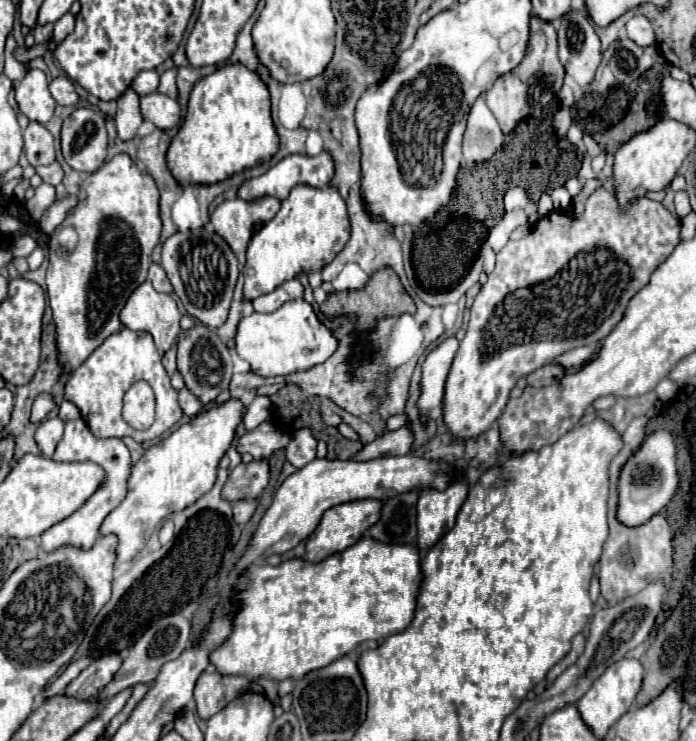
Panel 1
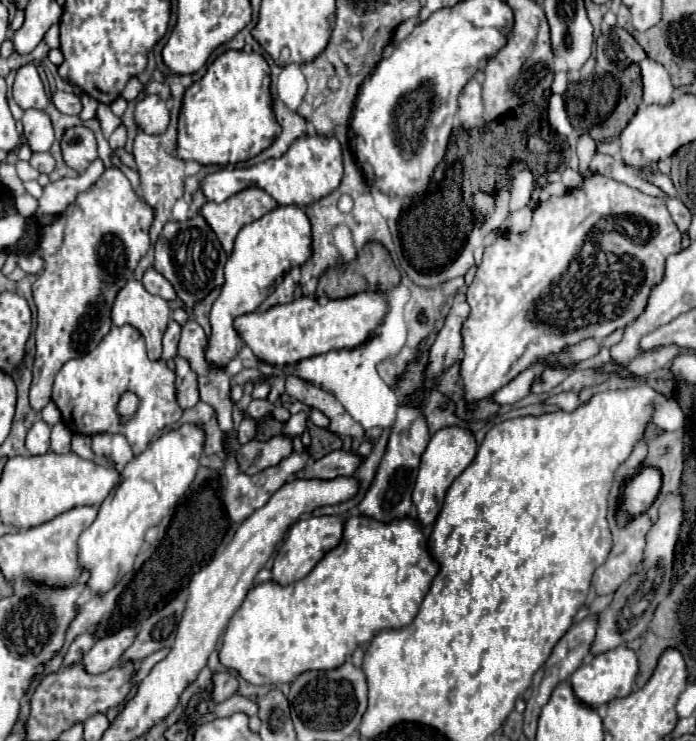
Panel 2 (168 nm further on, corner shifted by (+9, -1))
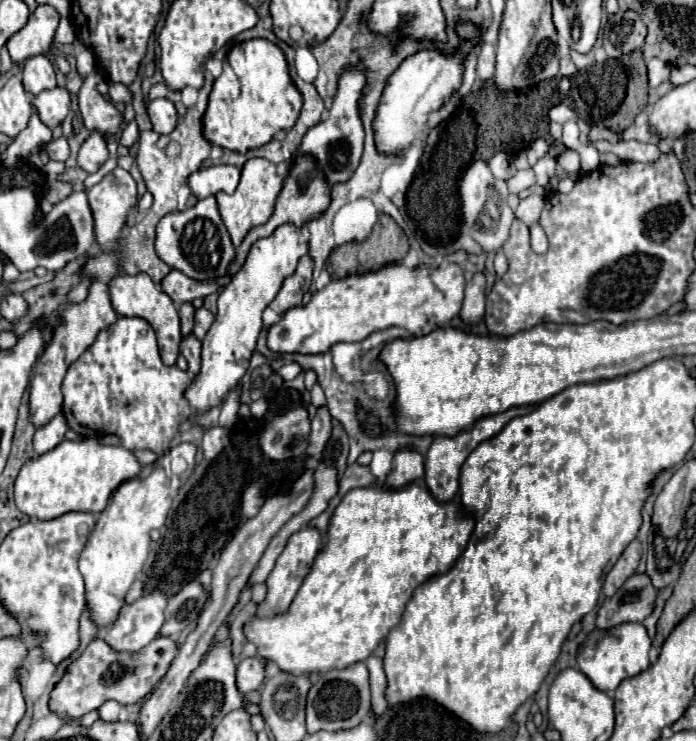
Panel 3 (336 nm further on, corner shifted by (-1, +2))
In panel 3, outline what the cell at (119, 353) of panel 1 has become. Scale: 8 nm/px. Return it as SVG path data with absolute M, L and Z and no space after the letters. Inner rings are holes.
M119 316L115 324L101 330L97 340L73 362L63 378L63 416L71 430L83 438L101 438L113 434L129 450L153 450L163 454L169 450L173 436L179 432L179 424L191 414L185 390L191 384L191 376L177 366L165 366L159 358L157 340L153 328L143 318Z

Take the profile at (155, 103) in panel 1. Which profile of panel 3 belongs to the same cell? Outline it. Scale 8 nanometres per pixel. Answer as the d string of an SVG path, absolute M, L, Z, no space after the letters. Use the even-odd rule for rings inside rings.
M157 98L147 104L147 114L151 118L153 130L159 134L171 134L177 124L177 110L167 98Z

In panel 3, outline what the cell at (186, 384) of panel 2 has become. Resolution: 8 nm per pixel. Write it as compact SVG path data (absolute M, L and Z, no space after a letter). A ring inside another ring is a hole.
M193 332L183 338L183 342L181 342L181 354L187 358L189 372L197 374L199 368L201 368L201 342L195 338Z

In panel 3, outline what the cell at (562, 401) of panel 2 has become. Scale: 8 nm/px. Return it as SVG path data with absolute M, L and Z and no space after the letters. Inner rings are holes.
M511 408L507 412L501 412L501 414L493 414L493 416L485 416L481 420L477 420L477 424L471 428L471 430L465 430L453 438L447 438L447 436L437 436L425 456L425 484L427 488L431 490L431 494L439 500L439 502L447 502L447 500L453 500L459 492L459 474L461 474L461 466L463 462L467 460L467 456L485 440L493 438L511 418L519 416L519 414L525 414L529 412L531 408Z

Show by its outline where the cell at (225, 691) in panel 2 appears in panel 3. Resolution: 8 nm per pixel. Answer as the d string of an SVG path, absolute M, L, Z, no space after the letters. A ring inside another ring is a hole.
M261 656L243 658L237 666L237 688L241 694L253 692L261 686L265 678L265 660Z

